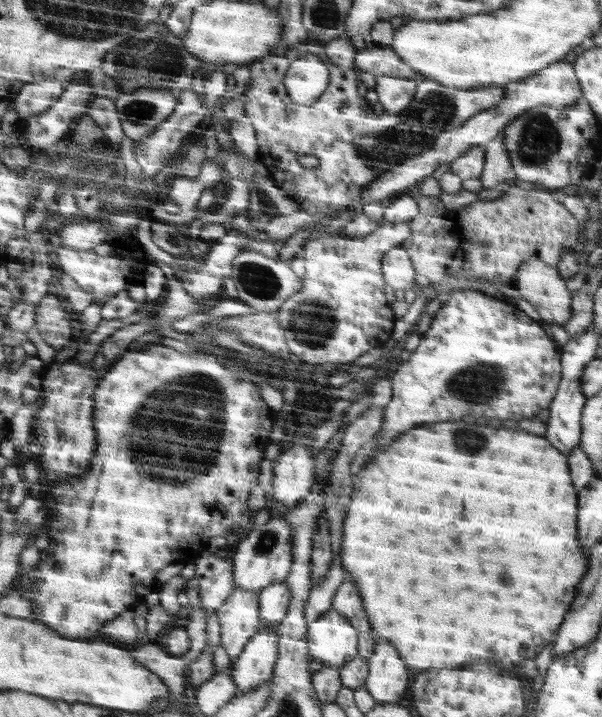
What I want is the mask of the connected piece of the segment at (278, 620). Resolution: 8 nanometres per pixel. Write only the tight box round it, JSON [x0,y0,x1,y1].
[259,581,291,628]

